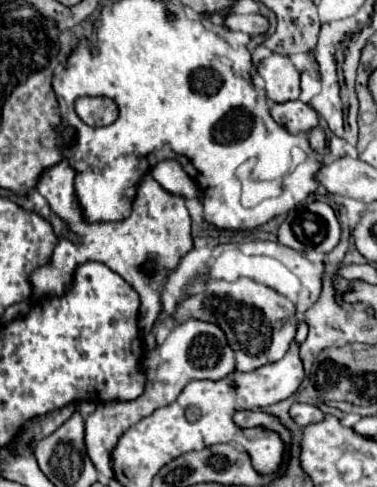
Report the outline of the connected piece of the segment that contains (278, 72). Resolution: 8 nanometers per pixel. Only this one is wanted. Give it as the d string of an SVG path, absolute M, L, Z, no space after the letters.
M273 53L259 63L257 71L265 81L265 93L269 101L285 103L299 99L299 73L289 57Z

